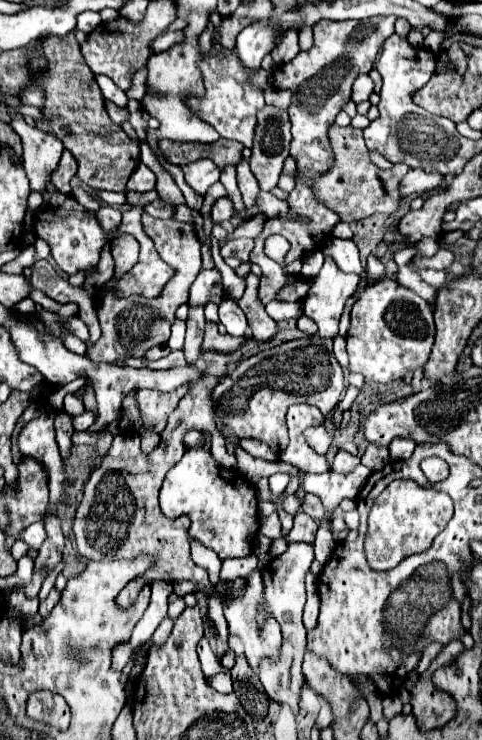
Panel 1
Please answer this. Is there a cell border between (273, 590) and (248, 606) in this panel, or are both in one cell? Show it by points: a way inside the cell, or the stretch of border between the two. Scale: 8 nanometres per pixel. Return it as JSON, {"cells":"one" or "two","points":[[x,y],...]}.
{"cells":"two","points":[[261,572],[263,580],[263,603],[261,605],[261,608]]}

